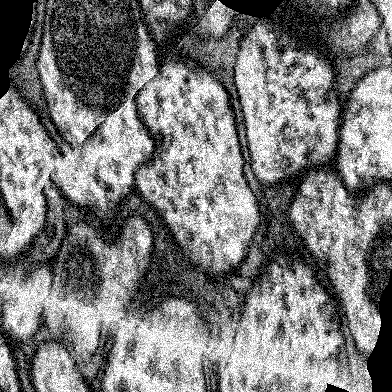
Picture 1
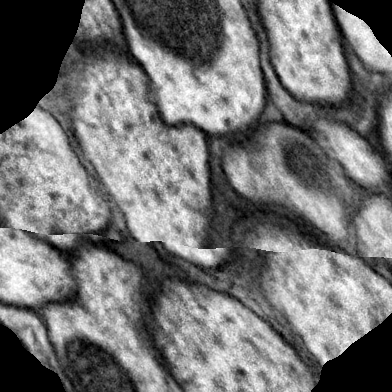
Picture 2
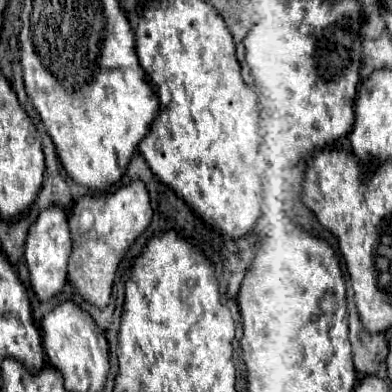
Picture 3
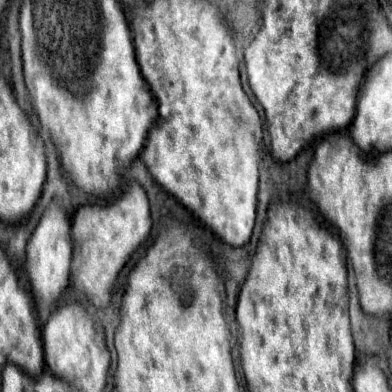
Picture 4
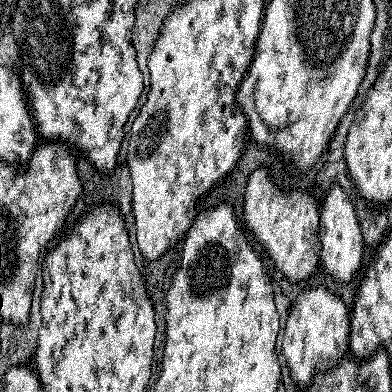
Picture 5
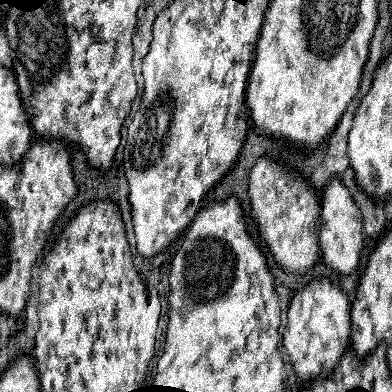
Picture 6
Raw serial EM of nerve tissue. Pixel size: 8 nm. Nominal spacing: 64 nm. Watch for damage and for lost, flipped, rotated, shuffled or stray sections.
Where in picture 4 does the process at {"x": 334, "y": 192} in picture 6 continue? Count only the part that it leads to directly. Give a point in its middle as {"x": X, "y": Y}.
{"x": 48, "y": 252}

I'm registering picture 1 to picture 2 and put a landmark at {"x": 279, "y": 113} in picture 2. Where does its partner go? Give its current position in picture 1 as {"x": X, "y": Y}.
{"x": 66, "y": 218}

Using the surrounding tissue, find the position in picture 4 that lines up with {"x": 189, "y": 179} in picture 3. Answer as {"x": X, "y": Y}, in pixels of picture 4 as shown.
{"x": 189, "y": 188}

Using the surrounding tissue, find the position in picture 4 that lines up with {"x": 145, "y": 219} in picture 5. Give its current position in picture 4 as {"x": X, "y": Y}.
{"x": 245, "y": 208}

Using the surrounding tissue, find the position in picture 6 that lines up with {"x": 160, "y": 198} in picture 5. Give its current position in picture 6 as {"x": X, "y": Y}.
{"x": 157, "y": 199}

